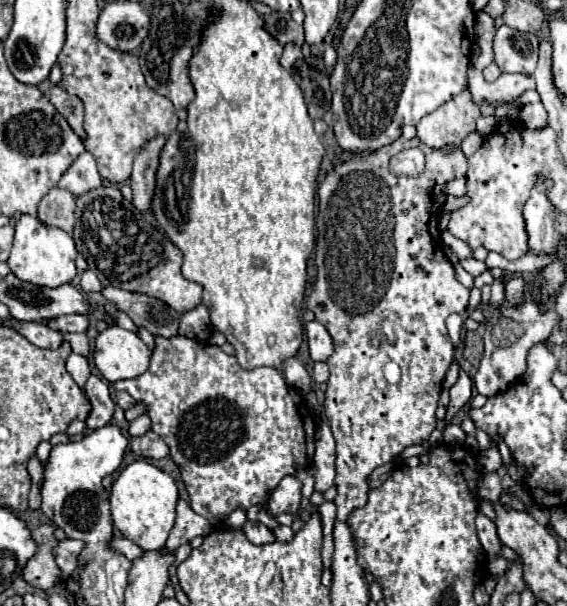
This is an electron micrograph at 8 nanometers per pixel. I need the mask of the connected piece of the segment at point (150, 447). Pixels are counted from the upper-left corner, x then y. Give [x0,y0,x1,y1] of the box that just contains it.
[130,431,168,459]

